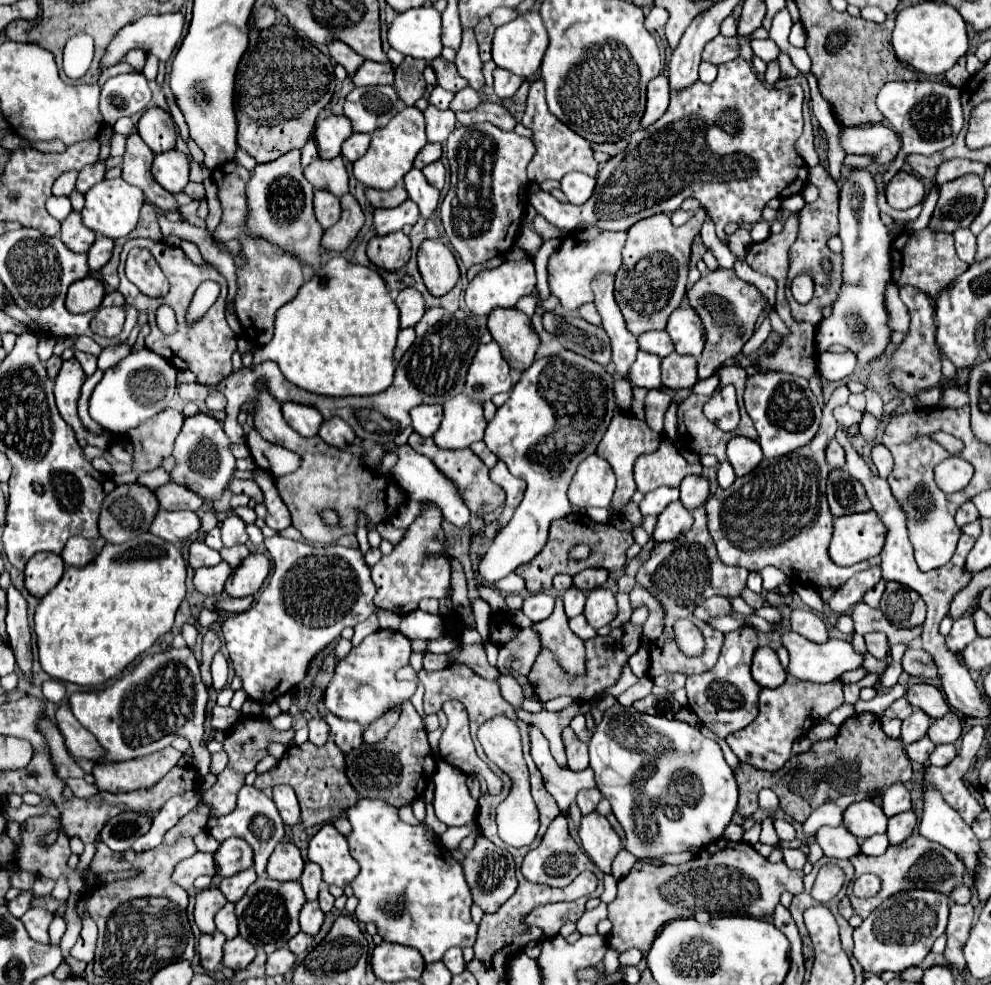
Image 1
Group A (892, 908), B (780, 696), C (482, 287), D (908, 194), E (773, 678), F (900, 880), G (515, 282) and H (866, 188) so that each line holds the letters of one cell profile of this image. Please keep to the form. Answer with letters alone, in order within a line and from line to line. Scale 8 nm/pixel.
A
B
C G
D
E
F
H

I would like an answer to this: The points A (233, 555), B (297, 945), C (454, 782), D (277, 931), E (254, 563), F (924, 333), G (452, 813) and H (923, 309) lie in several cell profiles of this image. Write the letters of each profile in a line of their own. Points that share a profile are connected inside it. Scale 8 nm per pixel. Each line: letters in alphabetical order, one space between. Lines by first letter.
A
B
C G
D
E
F H

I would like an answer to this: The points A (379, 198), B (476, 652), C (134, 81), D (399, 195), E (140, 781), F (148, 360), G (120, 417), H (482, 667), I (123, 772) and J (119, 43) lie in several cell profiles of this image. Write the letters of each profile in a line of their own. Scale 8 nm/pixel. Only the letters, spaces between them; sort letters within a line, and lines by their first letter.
A D
B H
C
E I
F G
J

